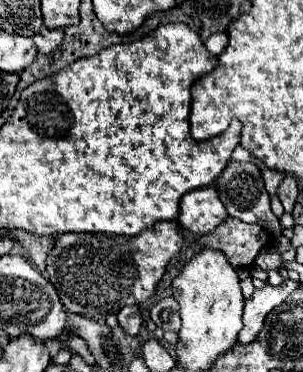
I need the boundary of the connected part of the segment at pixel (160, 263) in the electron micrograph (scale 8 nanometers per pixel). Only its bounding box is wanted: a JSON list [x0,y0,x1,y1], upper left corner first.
[44,221,184,319]

